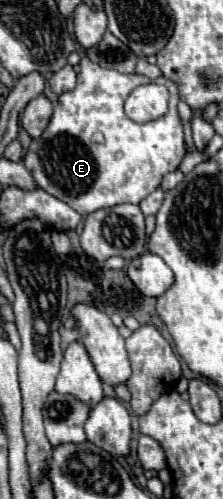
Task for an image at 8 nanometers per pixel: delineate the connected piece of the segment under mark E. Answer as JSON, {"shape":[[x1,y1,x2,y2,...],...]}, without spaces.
{"shape":[[87,56,81,58,79,66,81,66,81,72,77,74,75,90,59,96,59,104,53,110,47,130,41,134,41,138,31,142,31,146,23,158,23,164,31,172,35,184,39,188,43,188,51,196,63,200,65,204,75,208,81,216,91,214,101,208,125,204,125,202,139,204,145,196,149,196,161,184,161,178,167,172,177,170,177,166,181,164,181,160,187,152,181,118,177,114,177,102,179,102,177,86,167,78,153,80,157,84,167,86,167,90,171,94,169,112,161,120,155,120,149,124,137,124,125,116,125,110,123,110,125,96,129,96,129,92,133,88,137,88,141,84,149,84,151,80,147,76,139,76,139,74,121,74,117,70,101,68,99,64,93,64]]}

